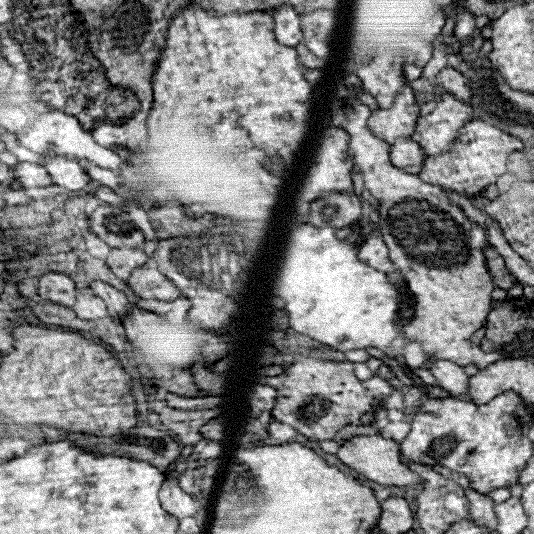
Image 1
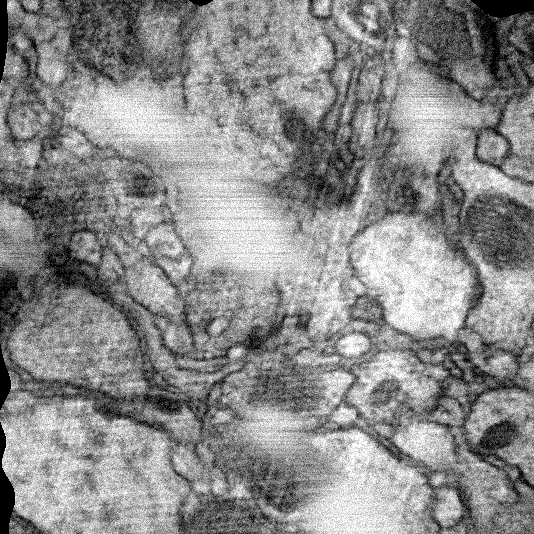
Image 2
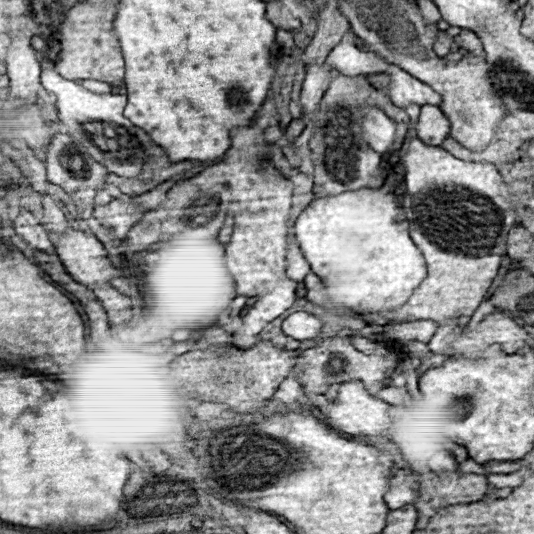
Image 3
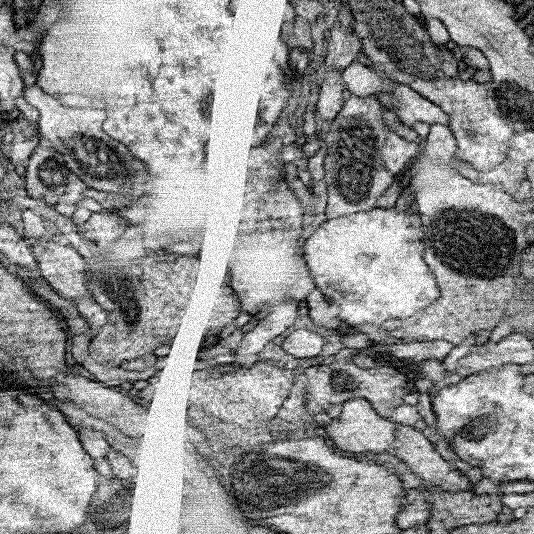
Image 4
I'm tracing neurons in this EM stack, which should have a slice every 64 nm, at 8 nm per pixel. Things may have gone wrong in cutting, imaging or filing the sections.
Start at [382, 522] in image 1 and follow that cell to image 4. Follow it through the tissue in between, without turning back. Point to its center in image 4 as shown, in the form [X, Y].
[418, 513]

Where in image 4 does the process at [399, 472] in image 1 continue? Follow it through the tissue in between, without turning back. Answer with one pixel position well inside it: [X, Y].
[359, 431]

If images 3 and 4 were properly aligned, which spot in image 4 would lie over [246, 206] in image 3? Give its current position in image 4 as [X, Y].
[255, 226]

